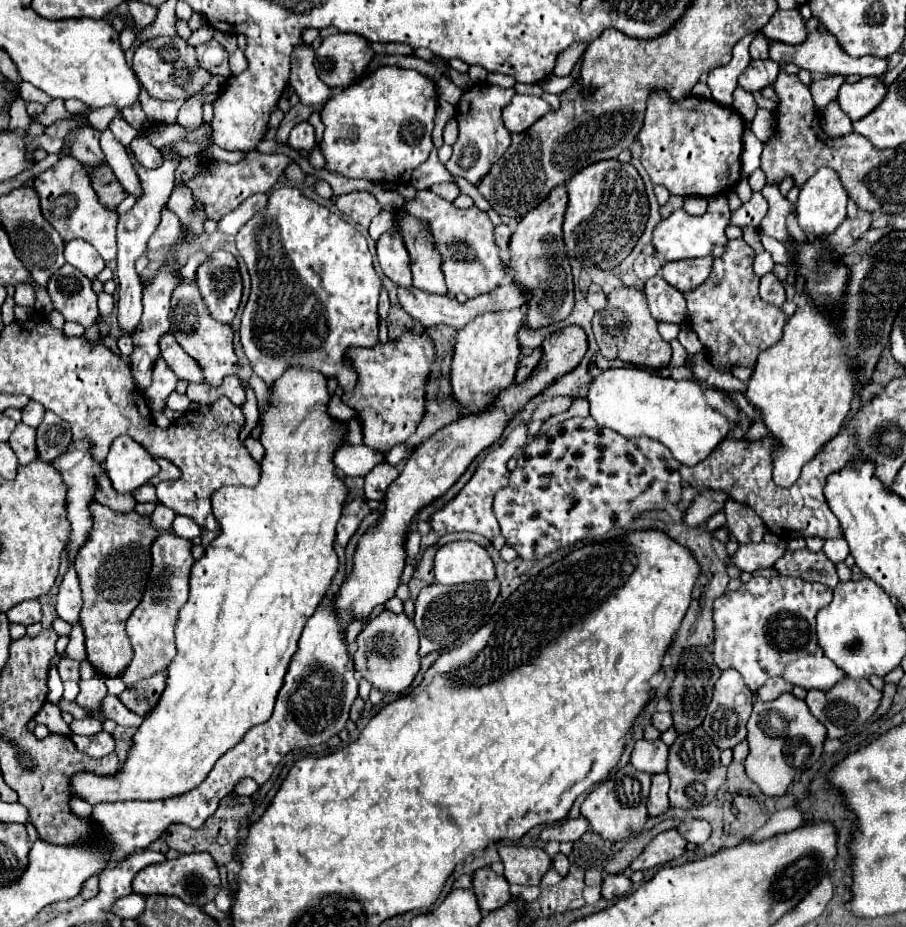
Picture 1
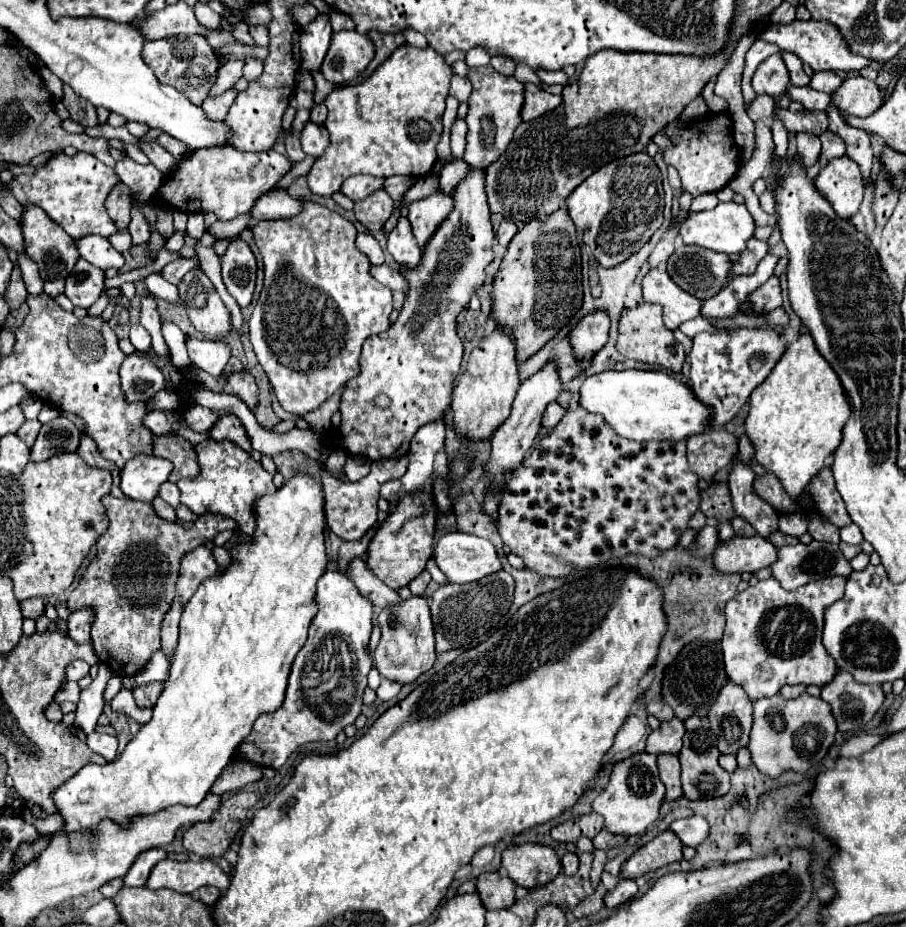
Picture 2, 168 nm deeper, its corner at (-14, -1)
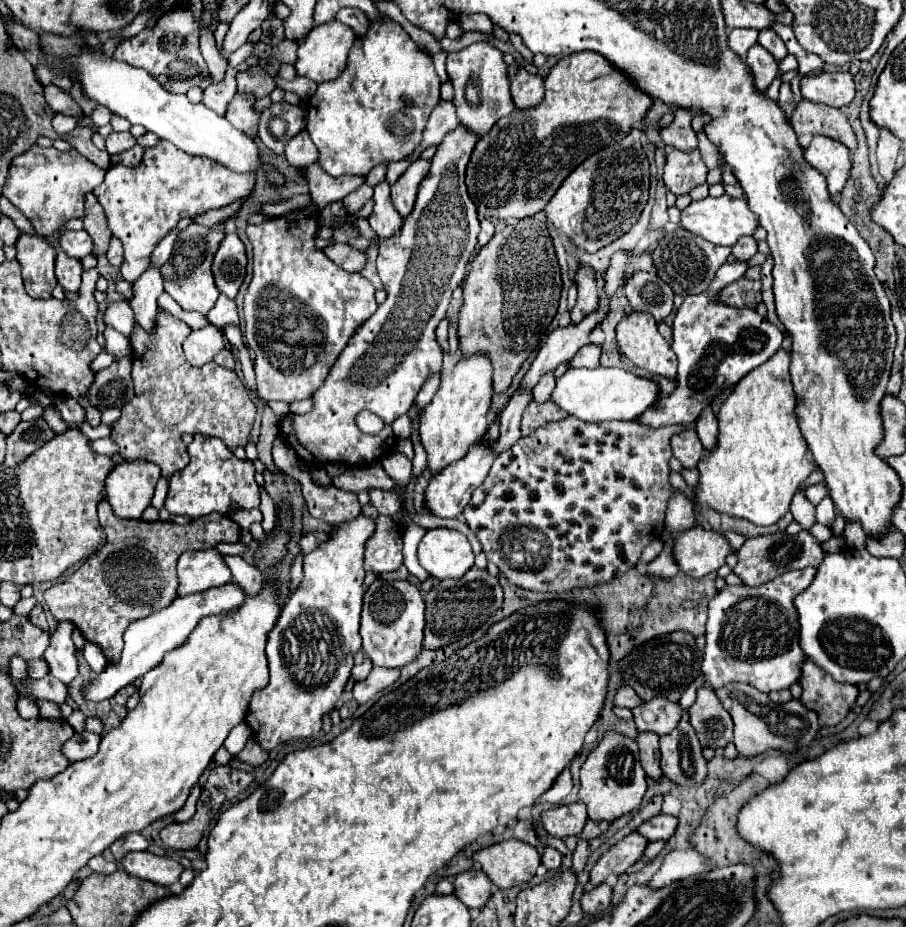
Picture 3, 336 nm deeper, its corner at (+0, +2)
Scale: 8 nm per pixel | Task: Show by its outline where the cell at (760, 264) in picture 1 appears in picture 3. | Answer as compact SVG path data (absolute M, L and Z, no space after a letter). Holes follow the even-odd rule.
M726 263L718 269L716 279L706 291L686 296L674 319L672 351L678 357L676 391L666 399L658 399L656 405L652 405L654 411L642 413L636 419L638 423L654 429L678 423L692 425L704 405L712 403L712 397L722 393L726 387L734 387L746 373L768 361L780 349L784 339L782 331L766 317L758 315L756 309L736 309L717 302L716 293L724 285L744 277L746 269L746 263Z

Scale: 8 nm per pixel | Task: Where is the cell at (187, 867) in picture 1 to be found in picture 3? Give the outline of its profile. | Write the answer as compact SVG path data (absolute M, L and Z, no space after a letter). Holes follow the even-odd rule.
M148 851L126 853L120 861L120 867L138 879L146 879L146 881L158 883L162 887L176 883L180 873L184 871L184 867L180 863L176 863L168 857L152 855Z

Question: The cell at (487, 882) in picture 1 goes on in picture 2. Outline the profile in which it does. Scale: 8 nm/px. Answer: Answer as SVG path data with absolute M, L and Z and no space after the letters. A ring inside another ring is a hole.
M484 872L476 880L476 888L486 910L510 908L516 902L516 896L514 896L516 884L510 880L508 874Z

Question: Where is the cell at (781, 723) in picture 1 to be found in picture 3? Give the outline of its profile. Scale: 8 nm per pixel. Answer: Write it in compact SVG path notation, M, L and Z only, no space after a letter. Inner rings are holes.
M726 683L724 687L716 689L716 695L734 721L734 745L744 757L756 757L770 747L794 751L802 745L808 745L818 733L820 725L816 713L800 705L798 699L788 703L772 703L766 693L760 693L746 683Z

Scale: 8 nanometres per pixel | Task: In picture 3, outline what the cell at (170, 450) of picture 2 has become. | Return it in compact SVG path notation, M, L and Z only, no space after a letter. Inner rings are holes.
M158 307L156 323L152 331L144 331L138 323L134 325L130 333L130 345L132 345L132 379L134 379L134 397L122 407L120 419L112 423L112 441L118 445L118 453L124 461L136 461L144 459L160 467L162 477L170 479L176 471L184 469L188 465L188 453L186 445L182 443L182 435L201 433L208 436L220 437L228 449L246 447L248 435L256 417L256 405L248 395L248 389L244 387L242 379L216 363L206 363L202 367L194 367L188 363L182 351L182 341L192 333L192 329Z

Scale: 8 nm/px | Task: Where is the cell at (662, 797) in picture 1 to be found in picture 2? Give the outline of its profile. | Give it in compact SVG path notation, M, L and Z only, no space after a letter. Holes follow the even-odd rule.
M658 756L658 768L660 768L660 778L666 786L666 802L676 802L682 798L682 788L680 788L680 762L678 756Z

